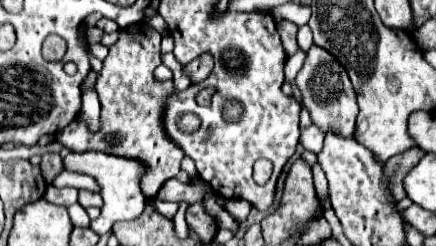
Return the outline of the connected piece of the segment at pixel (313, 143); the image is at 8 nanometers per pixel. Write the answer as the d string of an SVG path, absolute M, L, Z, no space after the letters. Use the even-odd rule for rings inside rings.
M310 124L308 128L302 128L300 130L300 142L306 150L312 150L312 152L320 152L322 150L322 142L324 142L324 132L320 132L320 128L314 128L314 124Z

